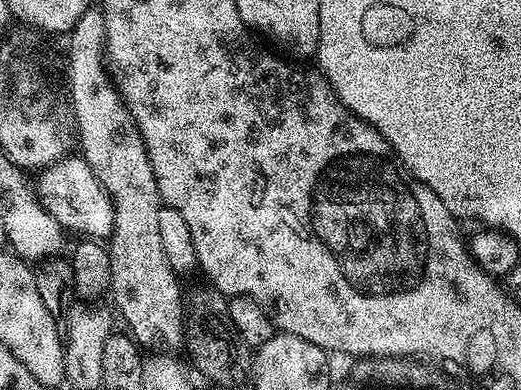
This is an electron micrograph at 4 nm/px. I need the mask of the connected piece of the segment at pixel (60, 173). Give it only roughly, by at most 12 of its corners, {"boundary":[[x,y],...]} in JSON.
{"boundary":[[84,157],[36,175],[41,207],[62,231],[105,240],[113,201]]}

